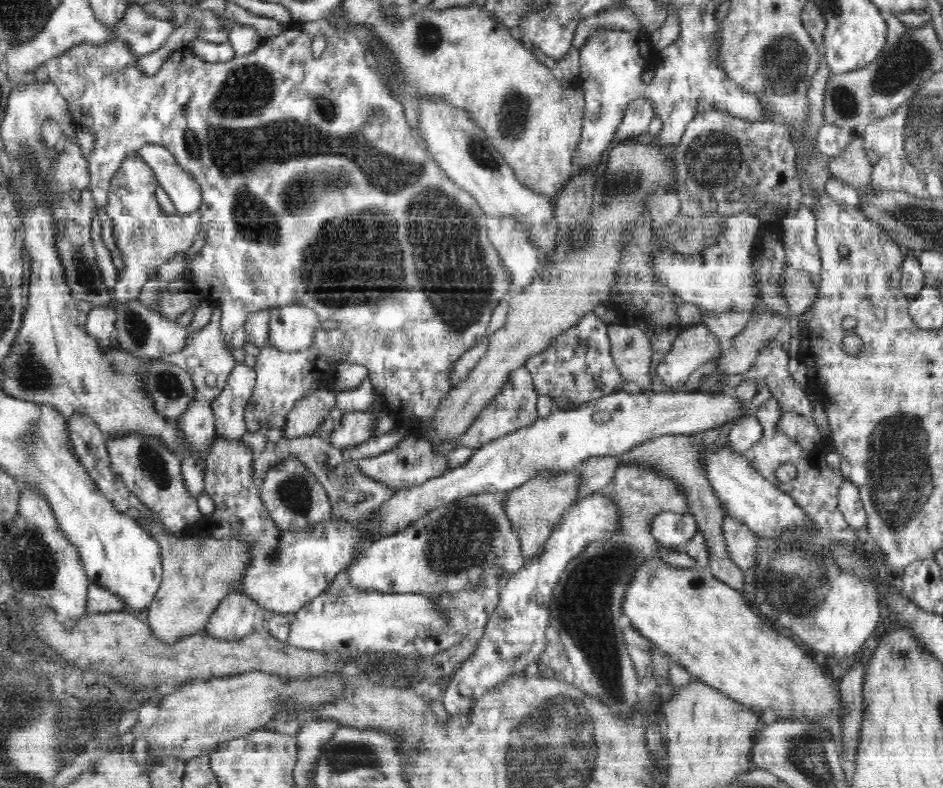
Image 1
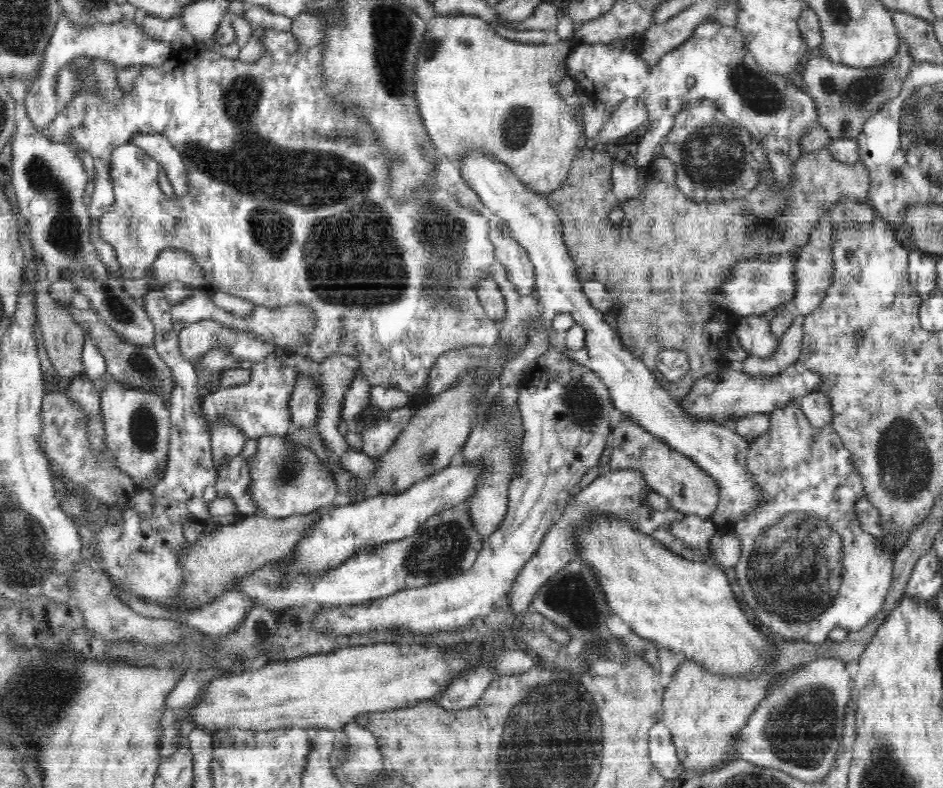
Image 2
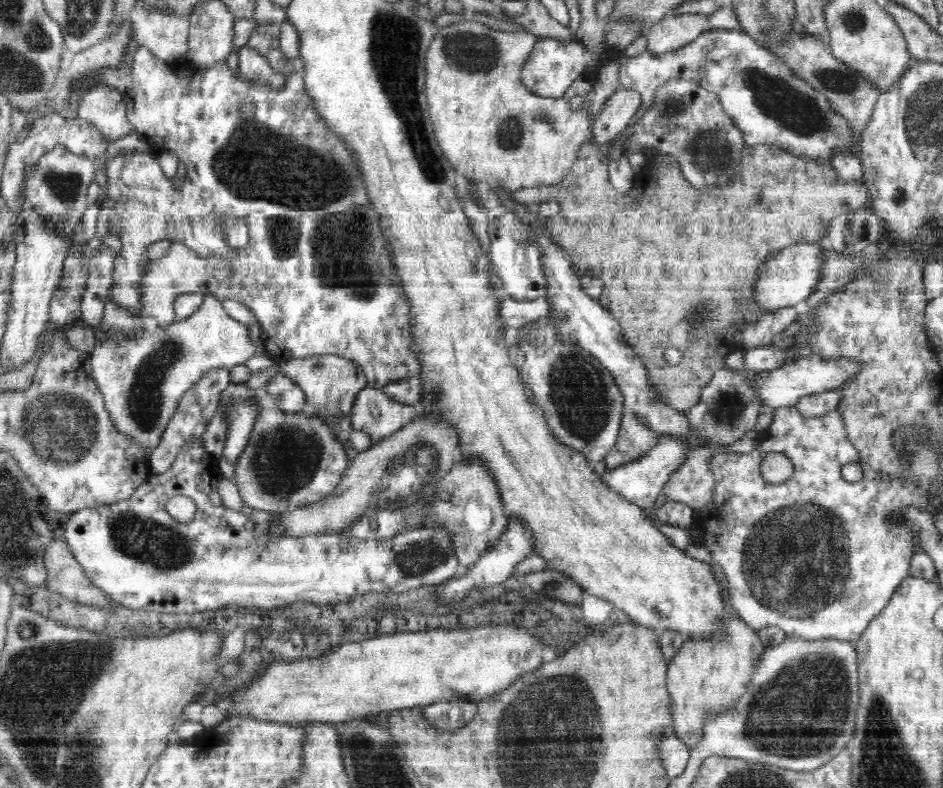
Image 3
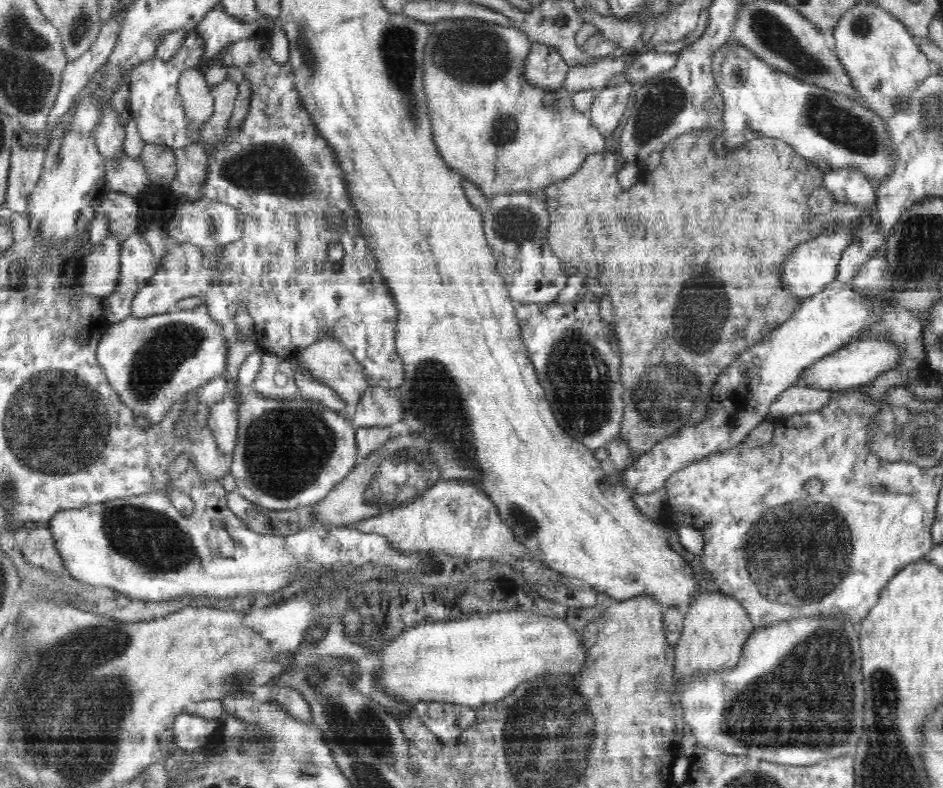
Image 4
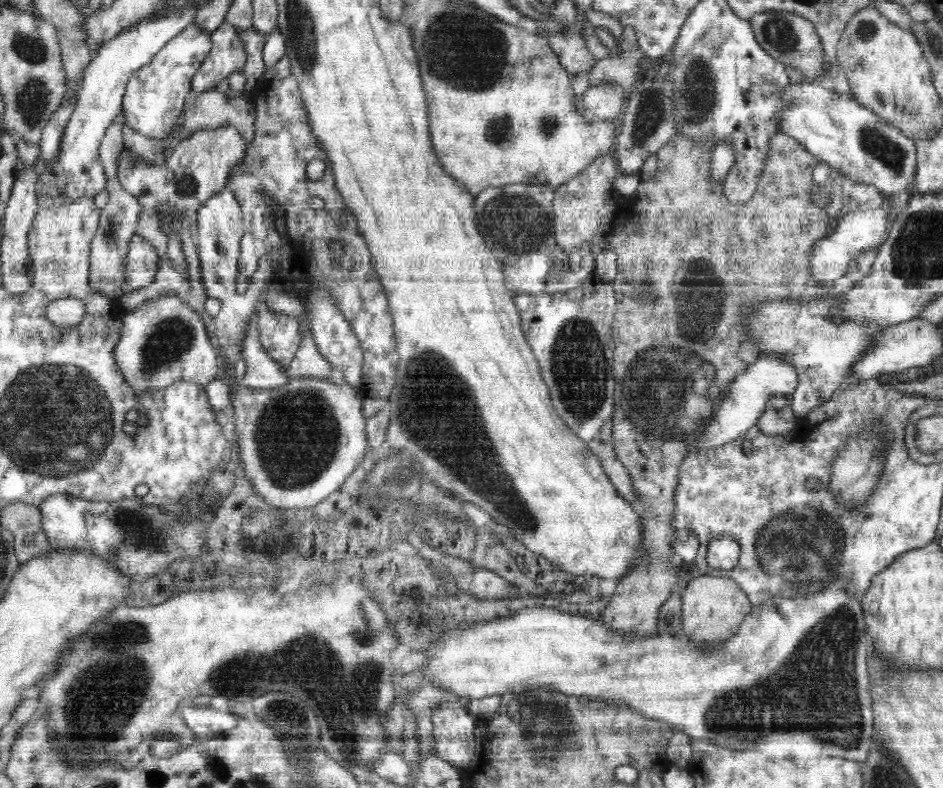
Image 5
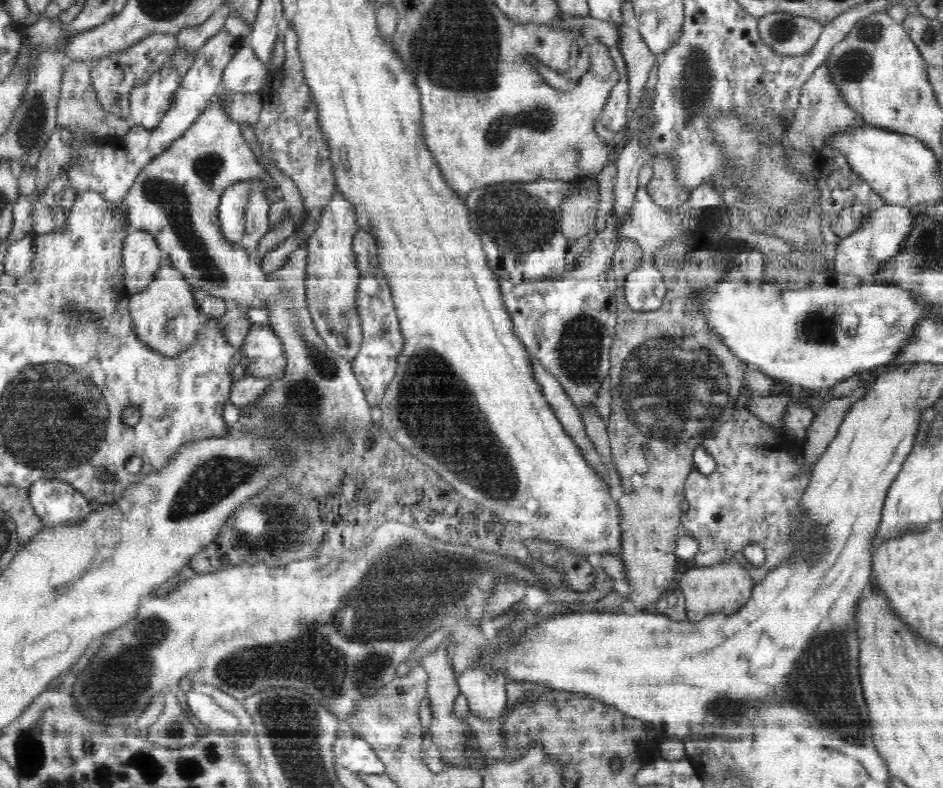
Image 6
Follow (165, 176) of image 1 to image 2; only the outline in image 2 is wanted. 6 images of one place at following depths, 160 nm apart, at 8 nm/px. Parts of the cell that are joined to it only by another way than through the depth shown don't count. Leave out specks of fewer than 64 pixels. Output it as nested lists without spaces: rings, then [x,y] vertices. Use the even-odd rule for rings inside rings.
[[[140,134],[132,141],[136,146],[145,150],[156,163],[162,165],[174,189],[175,198],[183,199],[188,192],[189,179],[181,154],[174,148],[164,134]]]

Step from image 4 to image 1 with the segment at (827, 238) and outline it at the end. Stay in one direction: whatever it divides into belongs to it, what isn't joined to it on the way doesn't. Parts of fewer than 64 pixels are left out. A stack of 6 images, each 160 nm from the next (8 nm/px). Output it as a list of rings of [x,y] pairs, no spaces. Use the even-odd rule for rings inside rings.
[[[740,212],[727,217],[717,239],[695,255],[672,253],[668,247],[658,251],[651,262],[654,277],[660,281],[660,285],[674,291],[680,301],[696,304],[704,313],[752,312],[758,302],[762,303],[762,288],[756,284],[756,279],[760,279],[759,269],[750,263],[760,223],[760,219],[751,214]]]

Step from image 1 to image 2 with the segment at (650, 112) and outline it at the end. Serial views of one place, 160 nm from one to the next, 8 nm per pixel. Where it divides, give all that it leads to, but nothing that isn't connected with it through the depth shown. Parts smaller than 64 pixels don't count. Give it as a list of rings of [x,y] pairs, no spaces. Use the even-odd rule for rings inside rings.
[[[624,98],[608,121],[603,124],[596,138],[602,144],[612,143],[634,130],[645,129],[647,123],[648,111],[644,101],[640,98]]]

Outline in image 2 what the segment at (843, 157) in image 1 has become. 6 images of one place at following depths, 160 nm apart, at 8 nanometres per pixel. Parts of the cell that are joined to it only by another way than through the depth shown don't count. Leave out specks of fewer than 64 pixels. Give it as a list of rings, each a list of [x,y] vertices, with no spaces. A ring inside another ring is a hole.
[[[581,146],[564,184],[546,194],[548,203],[561,219],[563,239],[578,269],[578,279],[596,279],[606,284],[612,304],[610,315],[618,323],[622,344],[644,361],[657,383],[678,402],[689,394],[697,380],[714,374],[726,363],[722,360],[718,346],[728,338],[726,325],[736,324],[736,320],[734,316],[729,316],[731,312],[725,308],[720,309],[718,288],[728,280],[734,265],[763,255],[788,253],[793,247],[804,246],[823,214],[832,210],[840,199],[868,201],[871,185],[868,169],[860,160],[853,165],[838,162],[825,148],[802,155],[796,161],[792,184],[786,194],[769,188],[773,175],[771,168],[770,162],[764,164],[758,186],[746,198],[698,204],[686,200],[686,196],[680,192],[676,184],[674,163],[666,156],[655,157],[644,171],[644,196],[619,201],[613,193],[610,180],[606,178],[610,174],[608,156]],[[616,206],[620,206],[625,214],[618,224],[614,224],[608,217]],[[664,349],[678,349],[688,354],[689,368],[684,378],[670,382],[657,371],[655,364],[659,352]]]

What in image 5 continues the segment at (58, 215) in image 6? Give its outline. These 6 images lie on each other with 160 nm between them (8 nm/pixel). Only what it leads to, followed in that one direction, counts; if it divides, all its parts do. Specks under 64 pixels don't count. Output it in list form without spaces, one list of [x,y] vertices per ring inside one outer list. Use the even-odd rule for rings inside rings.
[[[202,4],[189,9],[176,9],[150,15],[119,32],[93,52],[93,58],[84,72],[81,90],[77,92],[74,112],[61,136],[57,157],[51,163],[41,163],[35,186],[37,205],[40,208],[66,207],[78,198],[95,198],[104,192],[108,178],[100,161],[100,140],[106,128],[121,114],[123,98],[129,76],[150,61],[177,34],[192,26],[194,16]]]

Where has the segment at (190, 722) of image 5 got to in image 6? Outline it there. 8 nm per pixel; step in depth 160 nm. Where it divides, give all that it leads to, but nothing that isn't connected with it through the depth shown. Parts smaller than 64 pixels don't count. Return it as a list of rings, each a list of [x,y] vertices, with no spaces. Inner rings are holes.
[[[196,687],[187,694],[188,713],[194,715],[201,724],[208,726],[215,733],[236,735],[238,732],[238,718],[231,712],[220,707],[209,695],[196,692]]]

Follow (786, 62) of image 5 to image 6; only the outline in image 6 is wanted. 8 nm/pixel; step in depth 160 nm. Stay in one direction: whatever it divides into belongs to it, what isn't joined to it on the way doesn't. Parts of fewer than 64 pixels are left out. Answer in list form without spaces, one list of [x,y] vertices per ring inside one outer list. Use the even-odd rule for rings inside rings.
[[[778,12],[761,16],[757,29],[764,44],[781,55],[798,56],[812,50],[823,26],[814,18]]]

